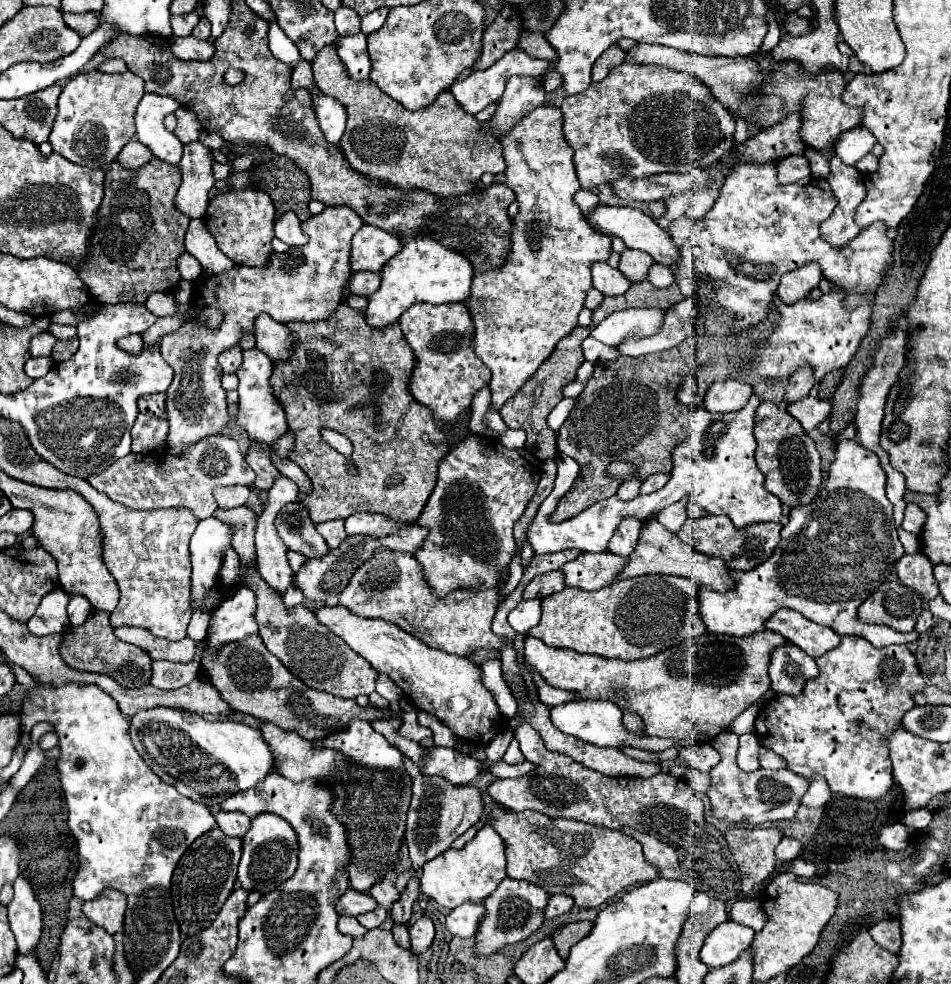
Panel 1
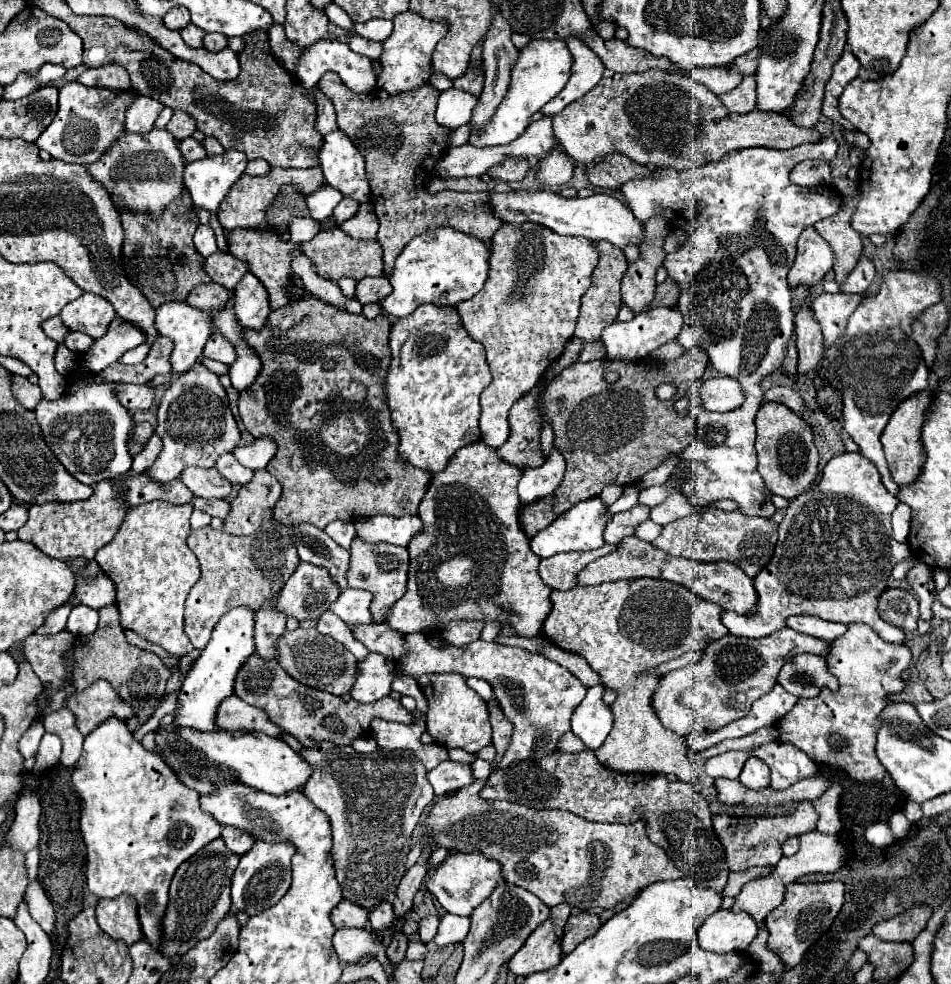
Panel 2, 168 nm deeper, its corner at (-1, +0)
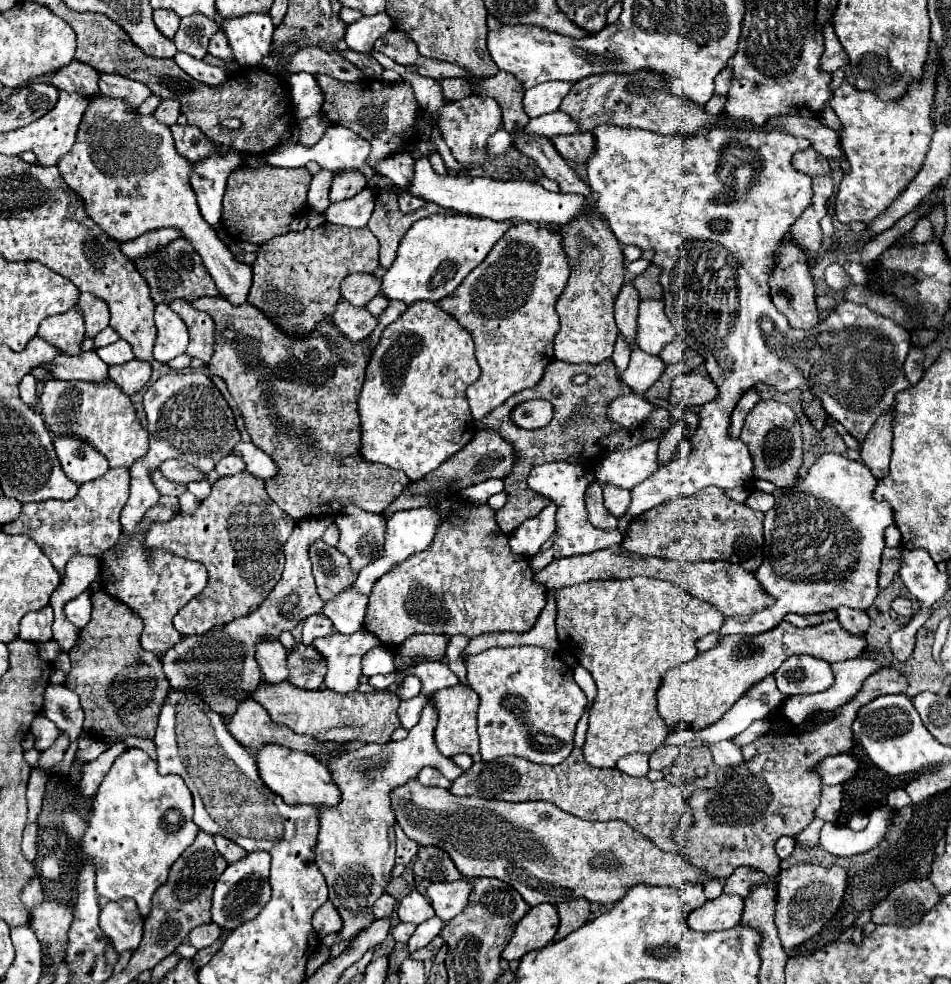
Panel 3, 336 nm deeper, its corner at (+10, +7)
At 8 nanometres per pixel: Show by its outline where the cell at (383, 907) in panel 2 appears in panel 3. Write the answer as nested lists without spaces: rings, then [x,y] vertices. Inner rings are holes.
[[[384,893],[380,899],[376,899],[376,907],[372,907],[376,919],[382,919],[382,917],[392,915],[394,909],[396,909],[396,901],[394,901],[394,897],[390,897],[388,893]]]

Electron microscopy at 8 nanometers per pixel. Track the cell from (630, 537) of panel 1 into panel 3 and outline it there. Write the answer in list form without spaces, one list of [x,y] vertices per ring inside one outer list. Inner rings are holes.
[[[604,485],[604,507],[612,517],[622,517],[630,507],[630,491],[618,489],[614,485]]]

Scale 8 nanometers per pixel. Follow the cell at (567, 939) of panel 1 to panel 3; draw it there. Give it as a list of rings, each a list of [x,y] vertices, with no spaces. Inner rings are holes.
[[[570,899],[558,905],[558,913],[560,913],[560,927],[558,933],[554,937],[554,941],[564,939],[568,933],[580,929],[588,917],[590,917],[590,903],[586,899]]]

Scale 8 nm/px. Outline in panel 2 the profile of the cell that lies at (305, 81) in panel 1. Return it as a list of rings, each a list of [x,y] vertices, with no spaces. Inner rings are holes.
[[[317,90],[317,122],[315,122],[315,130],[325,136],[331,130],[337,130],[337,122],[335,122],[335,110],[331,100],[327,100],[325,94],[321,94]]]

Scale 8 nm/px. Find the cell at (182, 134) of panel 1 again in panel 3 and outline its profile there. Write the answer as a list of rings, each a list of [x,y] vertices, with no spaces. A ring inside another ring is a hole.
[[[164,99],[154,111],[154,117],[164,125],[174,125],[178,115],[180,115],[180,103],[176,103],[174,99]]]

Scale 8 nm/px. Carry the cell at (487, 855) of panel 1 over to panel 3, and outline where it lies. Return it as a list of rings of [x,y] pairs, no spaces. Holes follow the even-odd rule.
[[[462,877],[450,883],[432,883],[426,889],[426,897],[434,907],[436,915],[444,921],[450,921],[456,913],[462,911],[464,905],[468,905],[470,891],[472,891],[472,883],[466,877]]]

